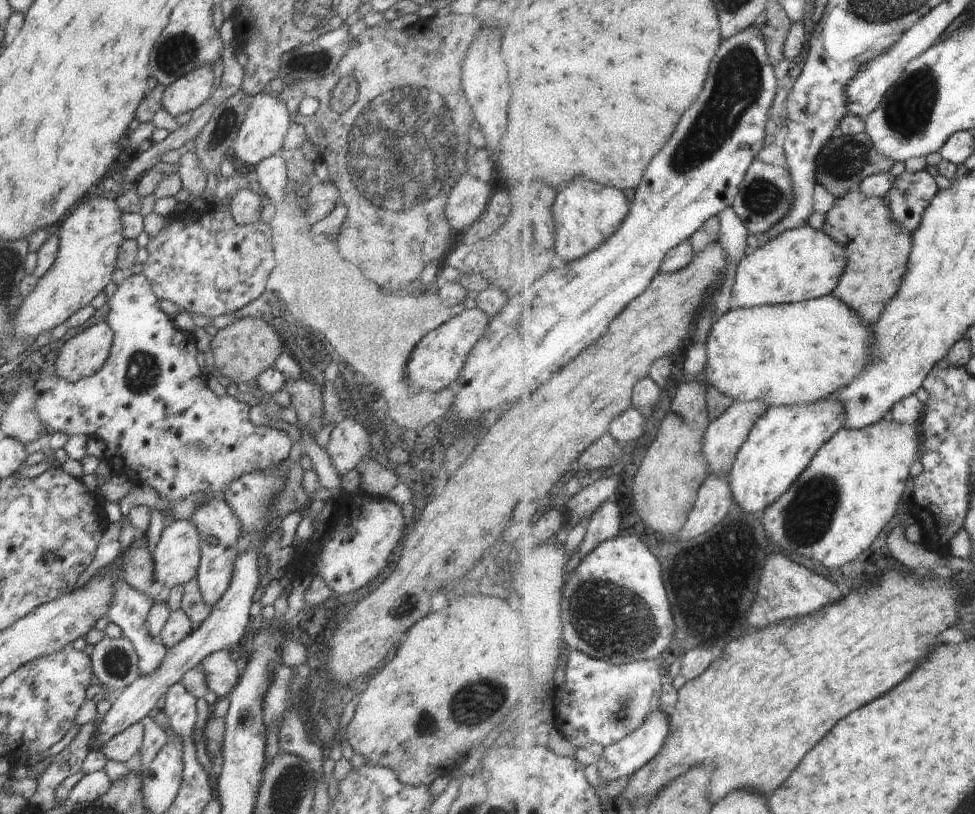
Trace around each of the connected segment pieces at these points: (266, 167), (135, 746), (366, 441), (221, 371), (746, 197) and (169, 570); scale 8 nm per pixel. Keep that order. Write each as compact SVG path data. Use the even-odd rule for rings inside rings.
M279 154L272 155L258 162L253 168L252 175L270 204L275 206L281 204L289 181L284 159Z
M140 723L133 724L108 740L108 744L101 750L106 760L127 762L139 751L143 741L144 727Z
M353 416L344 417L336 423L326 444L326 452L337 474L358 468L364 458L370 457L370 436Z
M246 317L233 321L225 328L214 330L210 342L214 358L215 374L228 383L249 382L259 374L274 367L276 359L283 353L283 344L275 328L263 318Z
M757 160L750 168L750 176L746 176L745 183L742 183L740 194L733 206L749 231L758 234L758 232L768 233L774 226L778 226L792 212L794 202L796 202L796 192L794 192L794 176L790 168L786 176L786 168L778 168Z
M175 520L164 528L153 554L157 588L186 585L197 576L200 536L190 520Z

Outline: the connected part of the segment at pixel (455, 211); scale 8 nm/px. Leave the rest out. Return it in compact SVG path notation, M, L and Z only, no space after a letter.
M466 172L450 188L444 214L455 231L472 226L482 216L495 185L482 182Z

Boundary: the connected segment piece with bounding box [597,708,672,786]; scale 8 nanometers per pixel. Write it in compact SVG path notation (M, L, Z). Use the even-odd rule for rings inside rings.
M658 708L656 712L650 714L650 718L646 720L646 724L642 728L632 732L628 738L606 747L604 758L597 764L601 777L600 785L608 786L608 784L620 780L622 776L632 777L641 768L650 764L662 752L662 748L666 746L666 741L670 736L670 728L672 728L670 718L672 718L671 714L665 713L661 708Z

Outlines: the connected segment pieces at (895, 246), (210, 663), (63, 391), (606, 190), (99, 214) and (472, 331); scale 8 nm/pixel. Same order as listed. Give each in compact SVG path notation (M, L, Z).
M862 190L850 192L837 199L834 207L826 211L822 228L828 236L848 248L848 268L833 294L856 310L864 324L880 322L886 306L898 296L904 284L914 252L915 233L894 220L892 208L884 197L866 196Z
M219 650L210 654L200 664L204 668L209 690L224 698L228 697L239 679L238 668L229 650Z
M127 273L123 282L117 287L118 290L116 290L115 294L109 297L108 306L110 306L110 310L106 318L106 322L112 329L114 338L108 358L106 358L106 362L103 362L102 368L96 374L92 374L88 378L82 378L78 382L66 382L66 380L58 378L55 374L46 376L46 378L38 378L36 381L36 386L34 386L34 390L36 390L34 412L36 412L38 420L42 424L46 424L47 437L50 434L54 434L54 432L66 434L68 438L70 436L76 436L76 434L95 436L96 439L102 440L106 445L106 459L113 474L118 476L122 476L123 474L129 475L133 483L143 483L146 486L150 486L160 498L164 498L168 502L180 502L180 500L184 500L184 498L188 498L190 494L196 494L196 492L223 494L230 488L230 484L236 478L240 478L242 474L248 474L248 472L254 472L254 470L266 470L272 464L282 463L288 459L292 445L290 431L278 427L260 428L254 426L249 418L250 404L238 402L233 396L216 396L208 387L208 374L198 365L198 360L196 360L196 352L198 352L198 349L196 349L194 344L190 344L190 338L188 338L189 336L186 332L182 332L182 330L174 326L173 318L162 311L160 308L160 299L154 296L150 281L143 273Z
M584 176L572 180L566 188L559 189L554 218L556 218L556 250L564 263L576 262L606 244L632 212L631 198L622 189L592 182Z
M94 190L88 194L57 225L56 232L60 250L58 250L56 260L50 270L37 279L36 288L22 299L20 308L16 310L14 318L10 322L10 334L18 336L18 340L36 340L40 334L51 332L56 326L68 320L72 314L78 312L80 308L89 305L110 284L112 274L116 271L118 250L125 239L122 233L122 216L125 212L118 208L116 197L108 198L102 194L106 194L106 192L100 191L98 193Z
M478 308L464 309L460 314L452 317L448 322L426 333L408 358L406 382L410 390L437 393L453 385L465 367L466 356L470 354L472 346L483 338L484 332L490 324L490 316L486 316Z

